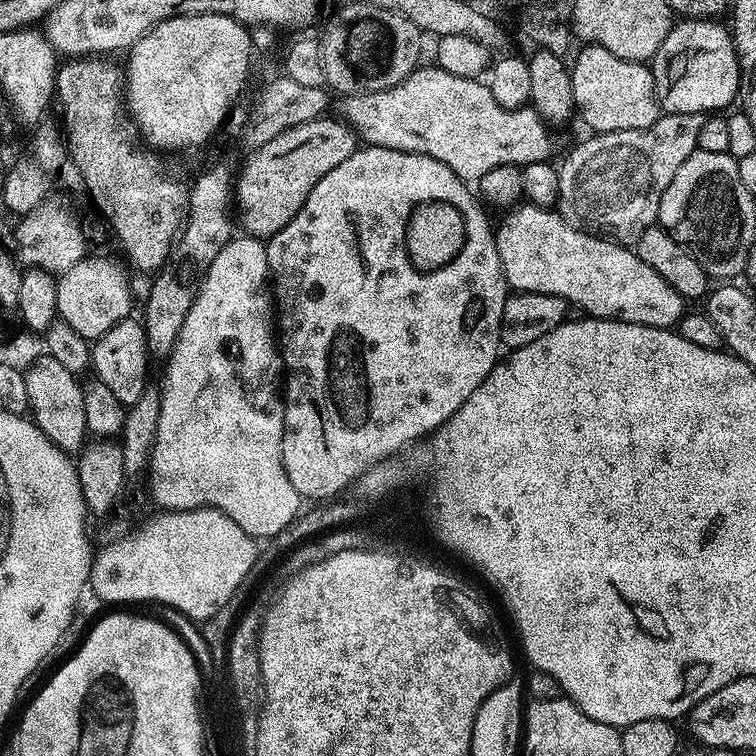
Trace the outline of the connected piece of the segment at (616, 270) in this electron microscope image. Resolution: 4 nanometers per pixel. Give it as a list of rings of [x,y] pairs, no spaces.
[[[521,203],[507,216],[494,235],[509,289],[554,294],[569,304],[582,306],[592,318],[621,320],[651,328],[679,325],[686,311],[684,297],[658,270],[650,270],[631,247],[574,228],[559,211],[539,208],[536,204]]]

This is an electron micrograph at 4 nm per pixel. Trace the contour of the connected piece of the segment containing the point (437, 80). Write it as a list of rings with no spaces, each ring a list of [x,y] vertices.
[[[418,66],[405,80],[398,82],[398,86],[377,92],[354,92],[341,99],[344,101],[340,104],[339,115],[365,145],[376,150],[389,148],[429,156],[450,166],[456,177],[465,182],[478,182],[498,166],[523,166],[551,157],[550,130],[535,108],[503,108],[498,106],[491,87],[483,79],[458,78],[435,66],[424,67]]]

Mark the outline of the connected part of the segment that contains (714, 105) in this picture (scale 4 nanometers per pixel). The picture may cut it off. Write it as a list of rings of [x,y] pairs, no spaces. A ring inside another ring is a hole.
[[[684,18],[673,23],[666,42],[658,46],[655,56],[650,61],[656,96],[660,99],[661,109],[674,114],[716,114],[728,103],[737,99],[740,91],[740,61],[736,55],[736,43],[727,27],[720,25],[716,18]]]

